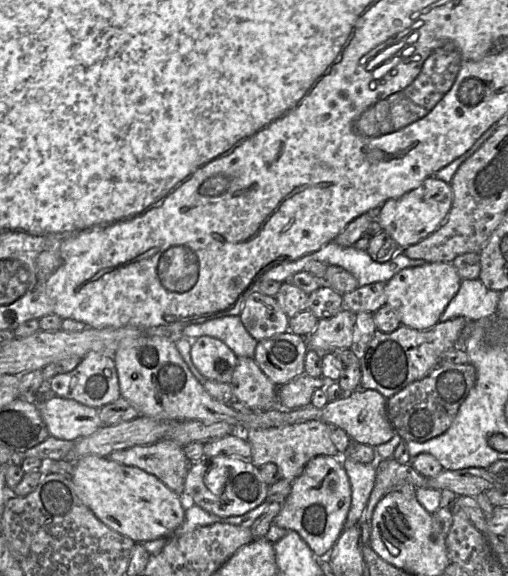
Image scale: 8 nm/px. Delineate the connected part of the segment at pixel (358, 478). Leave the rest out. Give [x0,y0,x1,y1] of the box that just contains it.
[341,456,375,527]

